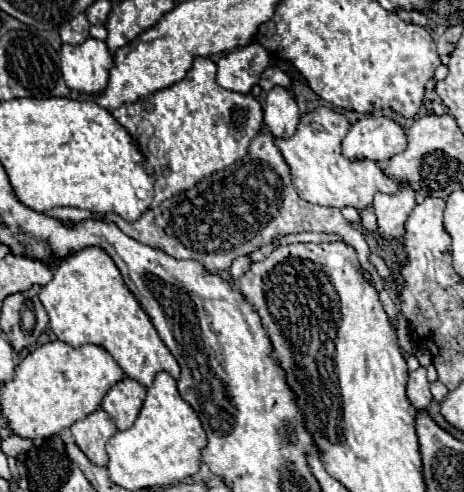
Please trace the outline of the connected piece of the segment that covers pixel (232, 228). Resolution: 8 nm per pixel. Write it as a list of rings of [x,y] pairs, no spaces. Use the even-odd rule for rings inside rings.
[[[262,131],[260,135],[256,135],[244,159],[200,181],[196,187],[184,191],[182,195],[176,195],[176,199],[182,199],[182,201],[168,205],[166,211],[160,207],[148,209],[142,213],[142,217],[136,223],[128,223],[116,213],[112,213],[112,221],[120,227],[120,231],[136,239],[138,243],[162,249],[174,259],[196,259],[204,263],[206,269],[212,273],[222,273],[230,269],[236,257],[250,255],[252,251],[260,249],[262,245],[270,243],[276,237],[302,233],[302,231],[336,233],[358,251],[362,267],[372,273],[372,281],[380,291],[380,299],[384,303],[386,313],[394,317],[400,311],[398,301],[390,297],[386,283],[368,263],[370,249],[362,233],[344,221],[340,209],[312,205],[296,195],[296,189],[292,187],[288,163],[284,163],[284,157],[280,155],[280,149],[276,147],[274,137],[270,133]]]

